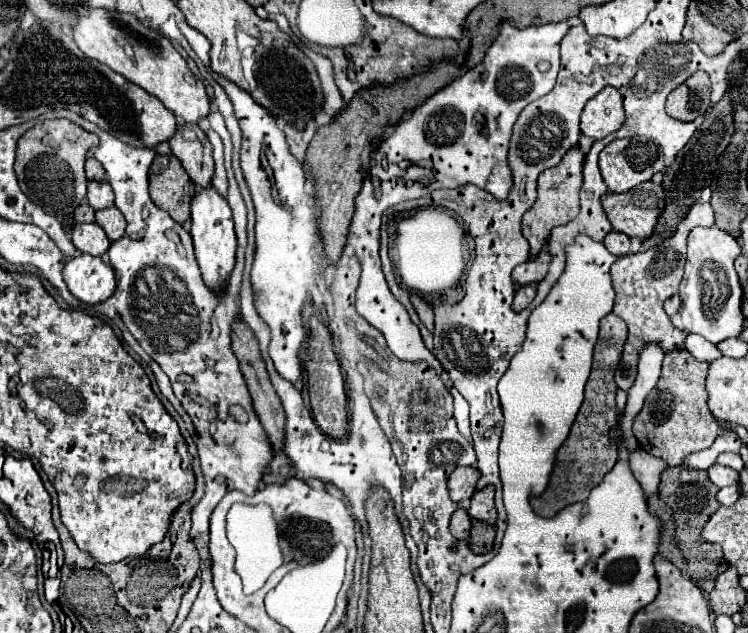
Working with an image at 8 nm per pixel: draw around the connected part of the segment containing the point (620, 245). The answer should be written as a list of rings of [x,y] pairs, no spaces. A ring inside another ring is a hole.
[[[611,231],[603,245],[607,247],[609,253],[617,255],[617,257],[623,257],[623,255],[629,255],[631,253],[631,239],[625,235],[625,233],[619,233],[619,231]]]

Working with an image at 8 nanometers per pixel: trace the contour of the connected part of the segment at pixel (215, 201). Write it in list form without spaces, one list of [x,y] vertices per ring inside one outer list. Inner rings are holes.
[[[205,187],[195,193],[195,199],[191,201],[191,235],[195,243],[195,255],[199,261],[199,267],[203,271],[203,279],[207,285],[215,291],[223,289],[233,265],[235,265],[235,231],[233,231],[233,217],[231,209],[225,197],[221,197],[213,187]]]

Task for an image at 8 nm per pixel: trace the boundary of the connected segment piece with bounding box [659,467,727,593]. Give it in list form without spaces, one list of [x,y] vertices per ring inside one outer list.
[[[669,467],[663,471],[661,483],[659,483],[661,499],[673,509],[673,515],[677,521],[677,539],[679,539],[679,547],[687,559],[687,569],[689,569],[691,577],[699,583],[699,587],[705,589],[707,593],[711,593],[715,589],[717,575],[727,569],[721,549],[713,543],[707,543],[701,537],[705,523],[721,507],[721,503],[717,501],[717,491],[719,491],[719,487],[711,483],[711,479],[707,477],[707,471],[691,469],[691,467]]]

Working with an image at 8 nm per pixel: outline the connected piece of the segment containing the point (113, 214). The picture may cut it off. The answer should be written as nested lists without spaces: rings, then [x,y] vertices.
[[[107,207],[95,213],[95,223],[99,223],[111,241],[117,241],[125,233],[125,217],[117,207]]]

